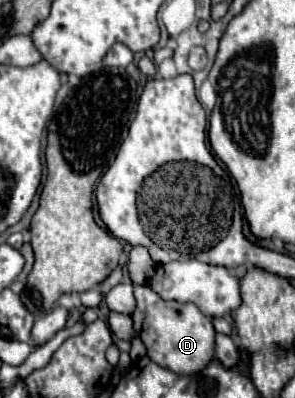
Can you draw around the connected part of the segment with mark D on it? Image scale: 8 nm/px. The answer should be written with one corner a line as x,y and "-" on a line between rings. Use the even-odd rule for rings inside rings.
134,285
136,309
132,313
134,331
146,345
148,357
178,375
202,371
214,359
214,327
212,319
202,315
194,303
178,303
160,299
148,285

